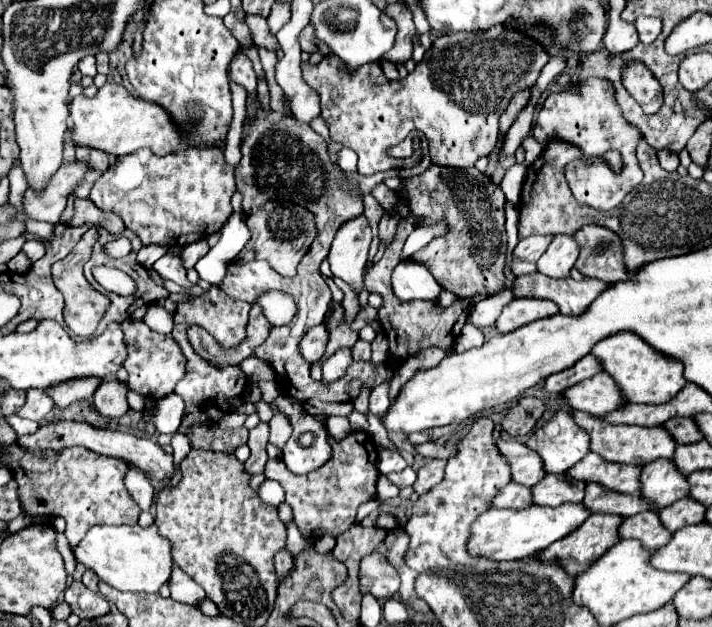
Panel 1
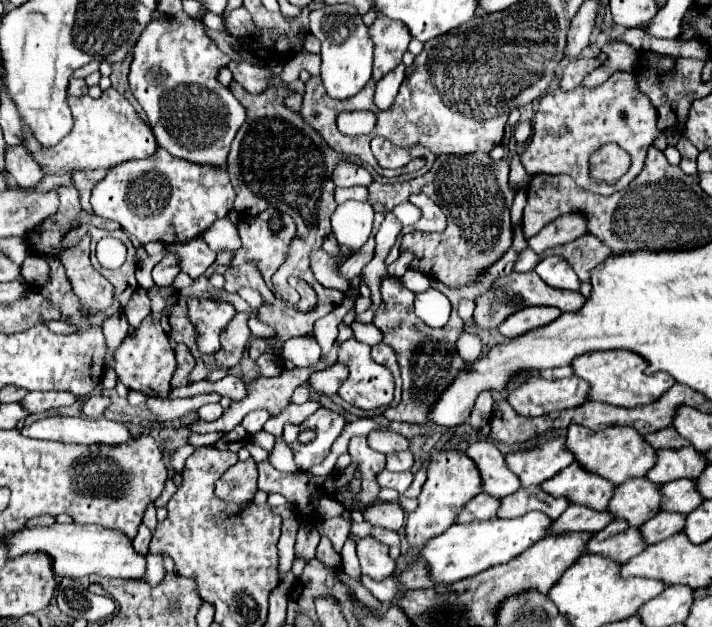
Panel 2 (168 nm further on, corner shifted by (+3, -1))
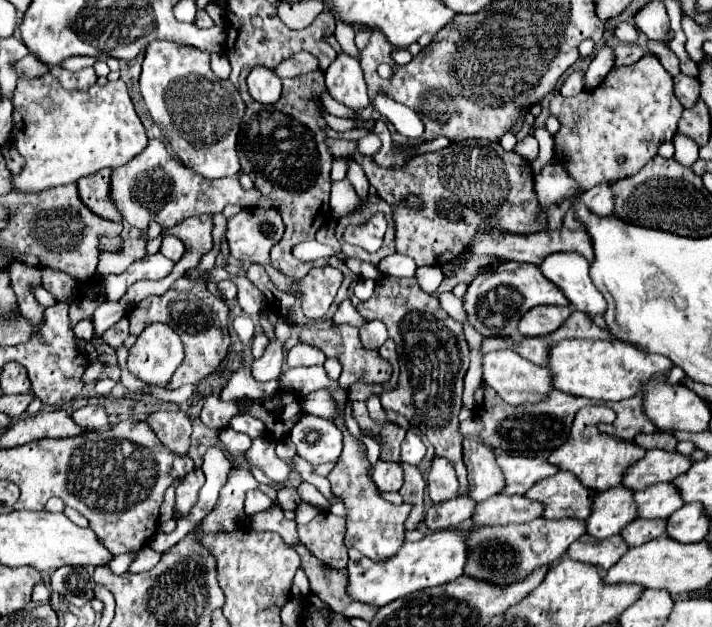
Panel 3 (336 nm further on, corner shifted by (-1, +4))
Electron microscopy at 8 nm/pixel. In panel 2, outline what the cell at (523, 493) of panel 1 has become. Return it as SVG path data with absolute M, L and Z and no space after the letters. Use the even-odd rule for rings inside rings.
M478 493L476 497L472 497L464 505L464 509L460 511L460 515L456 517L454 523L470 523L470 521L492 519L492 517L496 517L498 505L500 505L500 501L496 501L494 497L488 497L486 493Z

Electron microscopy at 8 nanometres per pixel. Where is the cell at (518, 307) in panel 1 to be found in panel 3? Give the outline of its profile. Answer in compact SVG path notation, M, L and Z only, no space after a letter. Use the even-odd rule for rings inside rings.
M536 306L528 310L520 324L518 330L522 336L540 336L540 334L550 334L560 328L560 324L572 314L570 306Z

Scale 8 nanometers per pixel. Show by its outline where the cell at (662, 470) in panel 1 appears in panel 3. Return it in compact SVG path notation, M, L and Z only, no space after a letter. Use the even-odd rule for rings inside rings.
M622 484L610 488L608 492L598 492L594 498L592 514L586 520L588 534L598 540L620 534L626 524L636 520L636 504L632 488L624 488Z

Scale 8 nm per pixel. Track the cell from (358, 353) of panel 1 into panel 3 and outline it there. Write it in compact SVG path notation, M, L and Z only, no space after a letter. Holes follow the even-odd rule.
M332 326L330 330L310 330L304 328L300 334L300 340L306 344L312 344L320 348L328 358L338 358L342 364L342 374L338 378L340 386L348 390L356 382L366 382L366 384L386 384L392 376L392 364L380 356L378 350L368 350L362 346L358 328L352 326Z

